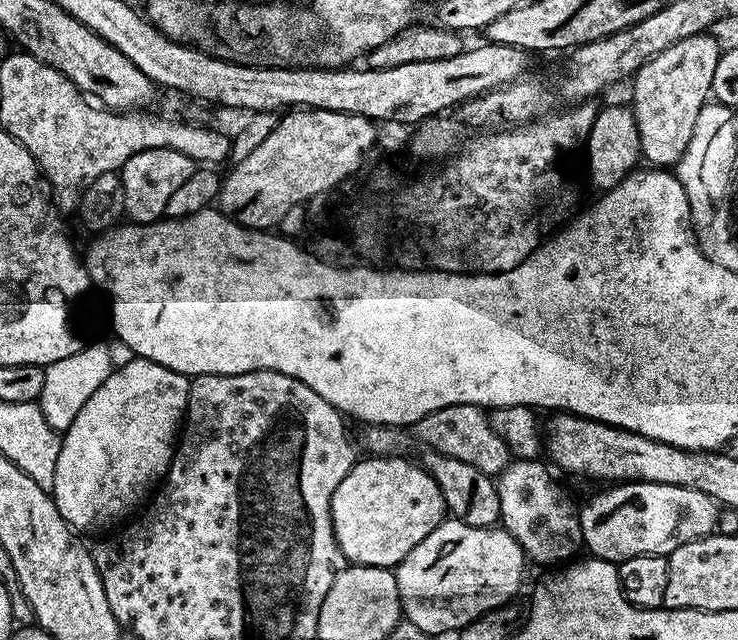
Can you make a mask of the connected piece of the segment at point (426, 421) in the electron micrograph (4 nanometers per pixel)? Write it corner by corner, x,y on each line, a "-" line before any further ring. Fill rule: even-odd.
455,404
434,410
416,423
414,436
415,432
427,451
437,452
446,458
458,458
458,462
467,462
487,476
495,478
508,469
510,453
506,442
494,434
488,421
488,412
479,404

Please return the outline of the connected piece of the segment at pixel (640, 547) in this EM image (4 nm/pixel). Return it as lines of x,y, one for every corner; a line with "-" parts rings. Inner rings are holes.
644,480
616,482
605,488
608,489
598,493
585,508
581,507
578,512
584,539
583,547
589,548
592,551
589,553
595,559
619,562
639,556
667,557
674,550
678,550
678,546
686,546
686,542
694,542
717,531
718,505
710,498
710,494
702,494
702,490

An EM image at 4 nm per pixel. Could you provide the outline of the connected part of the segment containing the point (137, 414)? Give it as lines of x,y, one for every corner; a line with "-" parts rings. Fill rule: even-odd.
128,358
121,368
119,365
109,374
94,394
90,394
90,402
78,410
78,418
74,418
68,431
63,433
58,470
54,470
54,482
50,489
52,501
58,506
58,514
62,514
73,530
85,534
95,528
119,525
125,519
123,516
127,512
135,513
141,507
140,499
144,495
147,497
163,481
176,453
191,389
189,377
181,372
170,370
153,360

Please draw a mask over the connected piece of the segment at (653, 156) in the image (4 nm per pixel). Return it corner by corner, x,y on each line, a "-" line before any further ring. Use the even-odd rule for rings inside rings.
700,33
667,47
654,58
648,59
632,77
632,101
630,104
639,132
641,157
651,166
661,170
675,167
685,157
693,134
697,132
698,114
711,97
715,67
722,51
721,44
711,33

